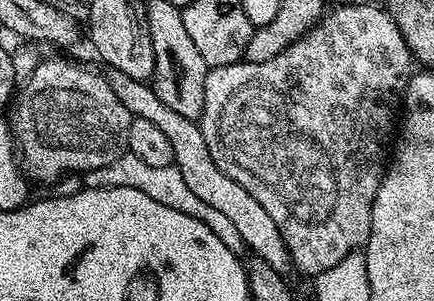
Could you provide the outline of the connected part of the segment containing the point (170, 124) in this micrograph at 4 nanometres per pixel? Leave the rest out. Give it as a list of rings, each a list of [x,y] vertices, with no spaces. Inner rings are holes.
[[[112,70],[106,72],[106,77],[113,93],[117,93],[121,105],[129,109],[132,117],[157,125],[165,132],[165,137],[169,137],[169,142],[173,144],[174,166],[178,167],[181,177],[185,177],[190,191],[199,200],[207,202],[210,207],[218,209],[226,217],[229,225],[237,229],[237,233],[241,233],[244,248],[248,252],[251,250],[250,254],[254,258],[267,262],[277,273],[286,276],[293,267],[291,254],[277,229],[277,224],[273,222],[273,217],[269,217],[266,209],[261,209],[261,204],[249,194],[249,189],[237,185],[233,177],[225,177],[225,173],[217,169],[217,161],[213,161],[209,145],[205,145],[205,136],[201,133],[198,122],[189,117],[181,117],[181,113],[169,109],[169,105],[165,105],[161,97],[157,97],[155,88],[150,82]]]

